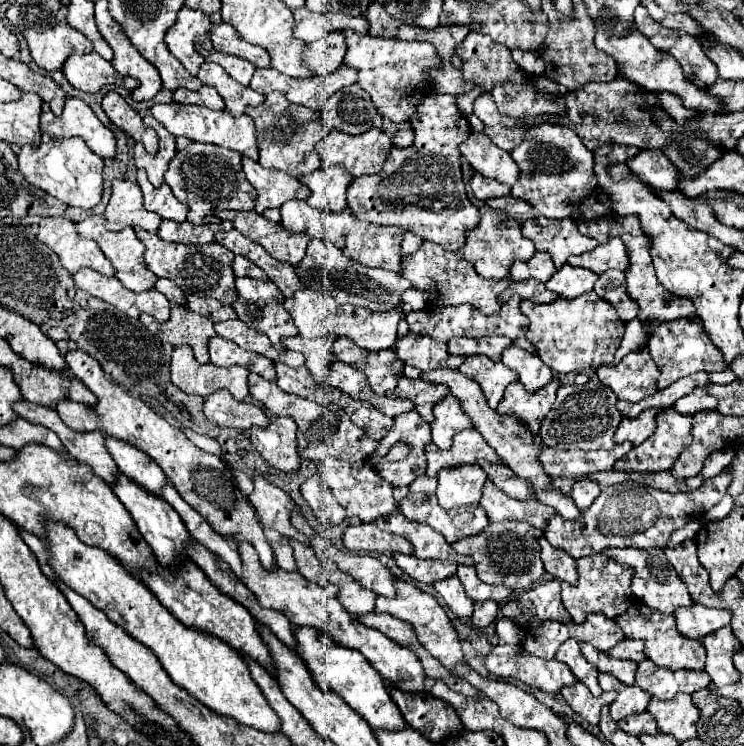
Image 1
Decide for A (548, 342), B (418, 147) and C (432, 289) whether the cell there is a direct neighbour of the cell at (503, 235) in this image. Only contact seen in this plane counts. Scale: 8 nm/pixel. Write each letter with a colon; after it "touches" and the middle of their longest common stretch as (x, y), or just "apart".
A: apart
B: touches (466, 231)
C: touches (476, 271)

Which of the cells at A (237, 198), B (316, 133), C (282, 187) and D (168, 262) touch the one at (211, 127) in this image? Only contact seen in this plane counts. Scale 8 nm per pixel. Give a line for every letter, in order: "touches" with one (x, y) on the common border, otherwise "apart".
A: touches (219, 146)
B: touches (255, 134)
C: touches (250, 158)
D: apart

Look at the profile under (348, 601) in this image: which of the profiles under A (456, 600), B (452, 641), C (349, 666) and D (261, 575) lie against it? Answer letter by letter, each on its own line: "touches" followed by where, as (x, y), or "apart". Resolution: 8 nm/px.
A: apart
B: touches (374, 603)
C: apart
D: touches (344, 606)

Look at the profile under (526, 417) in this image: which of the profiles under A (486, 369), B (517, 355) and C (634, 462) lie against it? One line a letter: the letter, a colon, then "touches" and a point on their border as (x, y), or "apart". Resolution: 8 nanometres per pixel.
A: touches (504, 391)
B: touches (530, 391)
C: apart

